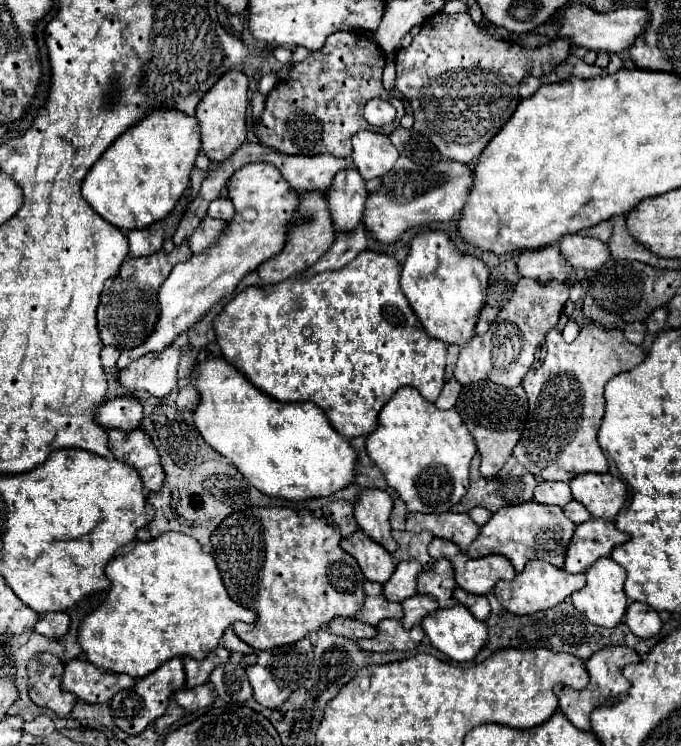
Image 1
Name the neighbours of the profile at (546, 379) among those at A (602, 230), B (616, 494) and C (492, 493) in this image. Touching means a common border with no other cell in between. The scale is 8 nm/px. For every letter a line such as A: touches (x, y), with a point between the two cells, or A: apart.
A: apart
B: touches (587, 472)
C: touches (525, 468)

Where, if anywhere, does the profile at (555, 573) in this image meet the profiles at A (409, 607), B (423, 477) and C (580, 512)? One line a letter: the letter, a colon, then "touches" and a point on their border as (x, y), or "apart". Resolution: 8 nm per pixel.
A: apart
B: apart
C: apart

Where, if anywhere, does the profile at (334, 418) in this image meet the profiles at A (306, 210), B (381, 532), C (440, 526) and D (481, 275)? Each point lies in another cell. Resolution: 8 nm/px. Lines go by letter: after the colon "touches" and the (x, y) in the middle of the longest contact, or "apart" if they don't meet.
A: touches (282, 280)
B: apart
C: apart
D: touches (414, 313)

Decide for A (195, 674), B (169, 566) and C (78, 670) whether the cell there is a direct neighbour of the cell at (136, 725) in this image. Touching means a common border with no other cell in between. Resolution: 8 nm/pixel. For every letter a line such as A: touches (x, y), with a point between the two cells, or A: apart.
A: touches (184, 671)
B: touches (158, 667)
C: touches (121, 690)

